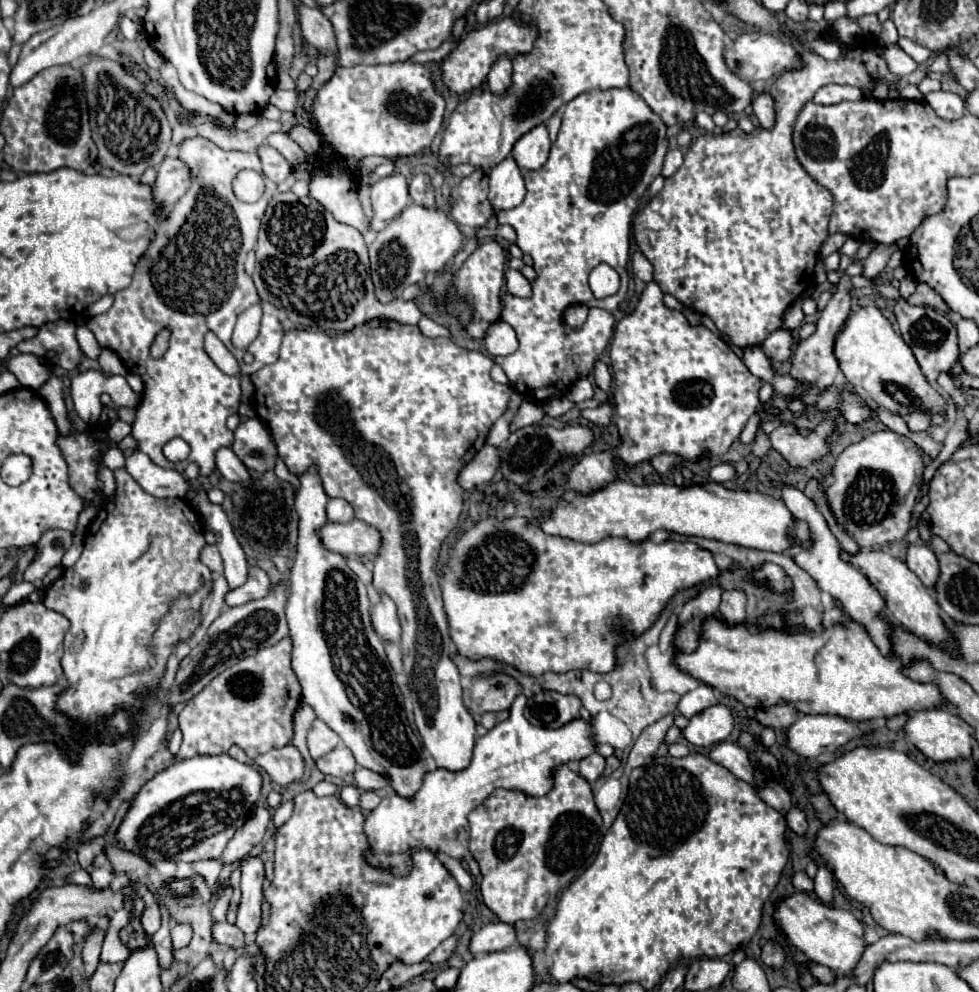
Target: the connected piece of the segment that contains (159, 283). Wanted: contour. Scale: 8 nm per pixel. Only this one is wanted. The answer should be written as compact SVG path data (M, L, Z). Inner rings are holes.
M202 136L184 140L178 148L178 158L190 166L192 186L156 226L150 248L136 264L132 284L116 292L106 316L90 318L88 328L102 348L116 352L126 370L138 374L144 382L142 400L132 424L136 448L148 454L158 466L182 474L190 462L196 462L200 476L210 476L216 470L216 458L212 454L220 446L232 446L234 436L226 428L226 420L238 412L242 390L240 378L220 372L206 354L206 332L214 332L226 344L240 362L242 374L254 374L262 366L276 362L284 336L278 322L278 308L260 300L252 278L244 272L246 256L256 244L260 222L268 200L276 192L276 184L266 178L266 192L258 202L240 202L232 192L232 180L244 168L262 172L260 156L256 152L222 150ZM254 304L262 304L264 310L260 334L248 350L236 350L230 342L236 318ZM164 326L172 330L170 346L166 356L156 360L148 350ZM244 352L254 354L252 364L242 360ZM172 438L182 438L190 444L190 456L184 462L172 464L164 458L162 446Z

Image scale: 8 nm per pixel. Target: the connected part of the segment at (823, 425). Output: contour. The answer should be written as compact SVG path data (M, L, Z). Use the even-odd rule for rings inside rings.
M824 420L816 426L816 432L802 438L796 434L794 424L780 426L770 434L772 448L780 452L792 466L808 466L810 462L822 458L828 452L828 442L832 438L834 424Z

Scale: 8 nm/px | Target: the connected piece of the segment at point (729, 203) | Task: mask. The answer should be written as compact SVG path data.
M780 124L780 126L774 126L772 130L764 130L762 126L758 126L750 134L742 132L740 128L734 128L728 134L724 132L720 136L714 136L714 134L700 136L698 140L694 140L688 146L688 152L684 156L684 164L680 166L680 170L666 180L662 192L652 196L638 210L638 214L634 218L634 224L632 224L634 240L640 248L640 252L654 266L654 282L662 288L662 292L672 294L684 306L694 308L696 312L710 316L714 320L714 324L718 326L718 330L728 334L730 340L740 348L762 344L768 338L768 334L772 334L776 328L782 326L784 312L788 310L788 306L796 298L800 298L804 292L808 292L810 286L814 284L814 264L818 260L818 252L820 252L822 242L828 238L828 218L832 214L832 194L828 194L828 190L824 190L824 186L820 186L800 166L800 162L796 158L796 152L794 152L792 133L793 124Z

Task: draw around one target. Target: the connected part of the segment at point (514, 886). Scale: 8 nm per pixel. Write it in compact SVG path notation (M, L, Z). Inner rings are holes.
M560 766L554 772L554 788L542 798L530 798L522 792L494 790L486 802L476 806L470 816L470 852L482 870L480 892L486 906L496 914L500 922L518 922L536 918L550 896L556 896L582 872L578 872L594 852L596 830L602 826L600 812L594 806L590 784L574 774L568 766Z

